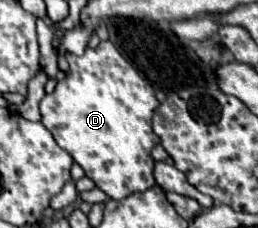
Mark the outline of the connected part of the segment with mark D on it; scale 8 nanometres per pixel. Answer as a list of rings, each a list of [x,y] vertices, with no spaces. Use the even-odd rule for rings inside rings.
[[[112,42],[86,48],[82,56],[68,54],[70,76],[60,80],[52,94],[40,102],[42,124],[50,130],[62,150],[82,166],[110,198],[120,200],[144,192],[156,184],[150,150],[160,142],[152,132],[152,114],[158,106],[154,88],[134,70]]]

